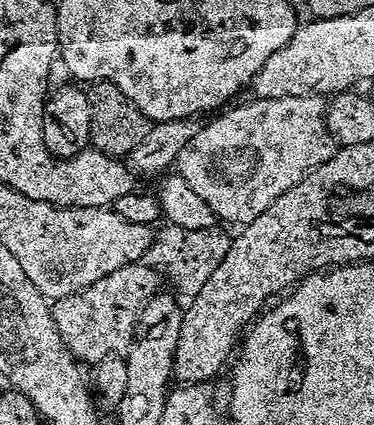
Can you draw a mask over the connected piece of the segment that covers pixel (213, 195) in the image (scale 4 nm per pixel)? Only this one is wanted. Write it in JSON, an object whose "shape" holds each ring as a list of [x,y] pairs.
{"shape":[[[321,95],[248,100],[239,108],[227,107],[218,114],[223,116],[213,117],[215,120],[211,124],[203,123],[196,136],[180,150],[176,163],[177,175],[182,176],[208,206],[212,206],[215,217],[235,226],[250,224],[260,218],[284,190],[292,190],[296,182],[316,170],[316,166],[328,162],[336,151],[336,141],[326,125],[327,101]]]}

